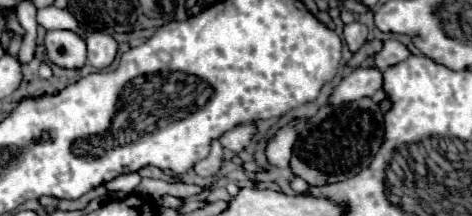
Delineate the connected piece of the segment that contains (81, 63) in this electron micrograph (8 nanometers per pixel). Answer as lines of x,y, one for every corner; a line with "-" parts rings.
47,31
47,59
63,69
81,69
87,65
87,47
75,31

